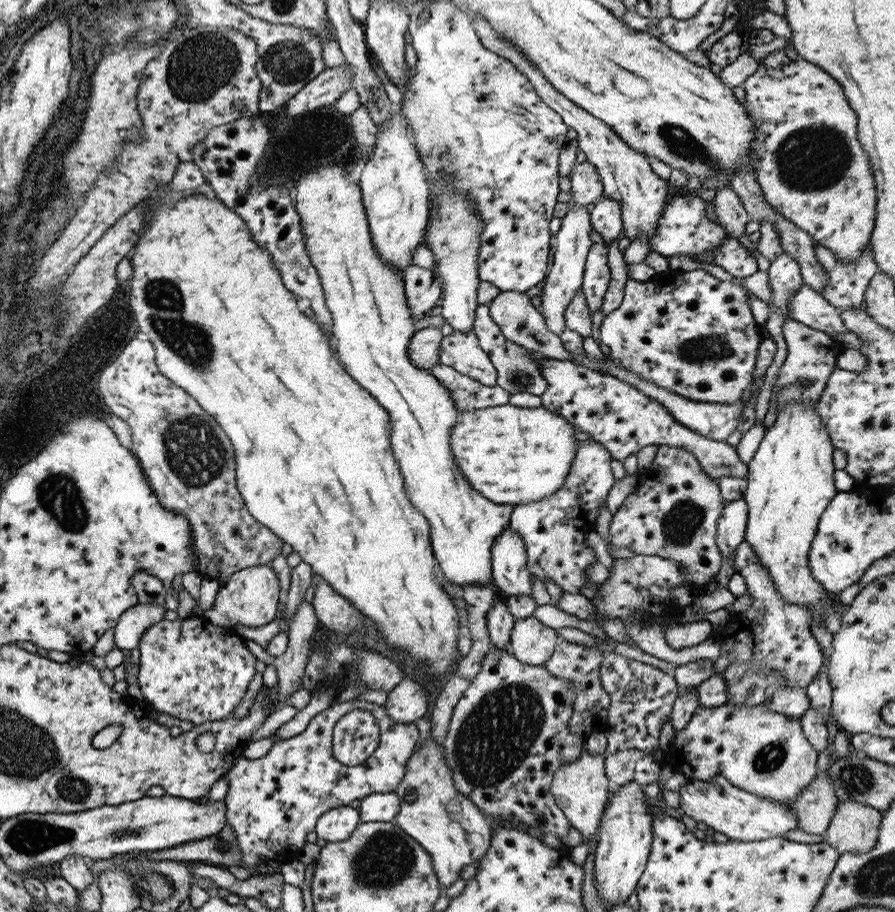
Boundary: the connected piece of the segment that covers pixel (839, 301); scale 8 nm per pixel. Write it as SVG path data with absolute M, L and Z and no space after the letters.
M867 241L859 253L859 256L852 263L844 263L840 261L834 252L831 252L825 247L813 244L811 251L816 256L822 269L826 272L826 283L824 288L819 290L819 294L829 303L833 308L836 308L839 313L843 309L854 309L860 307L863 304L864 292L867 288L869 279L878 270L877 263L873 258L872 246Z

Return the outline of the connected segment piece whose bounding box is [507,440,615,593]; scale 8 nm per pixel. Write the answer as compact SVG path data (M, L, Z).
M593 440L578 441L577 446L565 484L551 496L544 496L536 502L515 504L507 526L521 537L521 542L525 546L525 568L530 576L539 580L541 584L553 582L555 586L561 588L562 592L568 593L579 593L579 588L584 587L585 582L589 582L585 571L597 560L586 544L585 537L589 530L594 530L597 508L605 503L607 492L615 481L609 468L612 458L605 448Z

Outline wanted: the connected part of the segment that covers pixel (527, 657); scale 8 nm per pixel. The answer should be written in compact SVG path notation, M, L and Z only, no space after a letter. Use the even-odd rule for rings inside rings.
M529 616L523 620L514 620L507 650L519 662L542 665L553 652L558 640L554 629Z

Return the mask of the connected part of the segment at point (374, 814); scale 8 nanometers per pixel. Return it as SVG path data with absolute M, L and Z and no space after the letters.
M373 793L357 802L360 823L393 822L398 811L398 796L395 793Z

